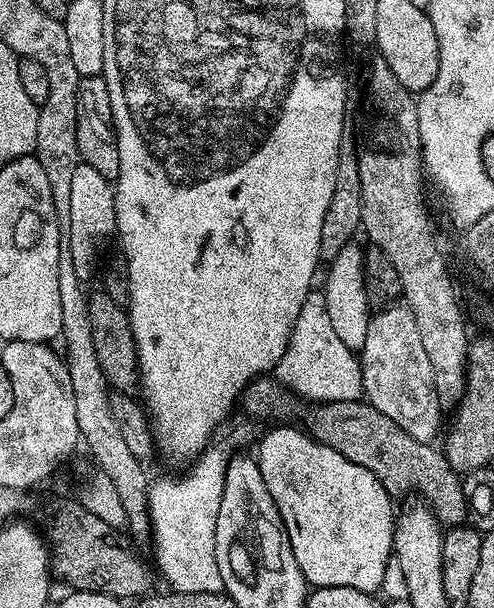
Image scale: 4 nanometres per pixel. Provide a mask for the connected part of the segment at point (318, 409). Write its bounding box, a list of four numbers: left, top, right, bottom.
[240,375,467,526]

